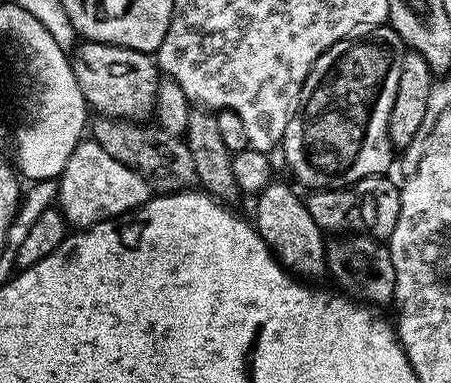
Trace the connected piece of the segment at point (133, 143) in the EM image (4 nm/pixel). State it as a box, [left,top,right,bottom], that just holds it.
[88,115,198,194]

